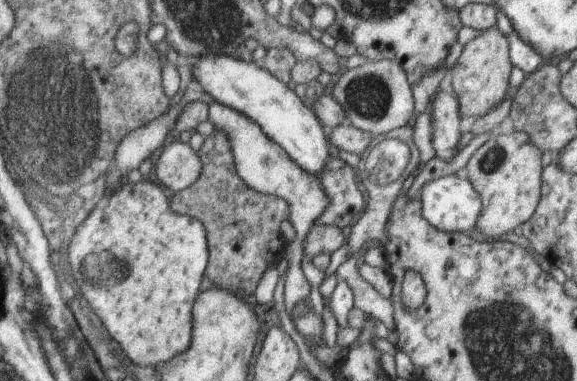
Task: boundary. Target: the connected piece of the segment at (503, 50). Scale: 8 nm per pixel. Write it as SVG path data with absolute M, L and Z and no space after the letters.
M497 27L483 30L479 36L464 45L461 55L453 69L449 72L450 91L460 104L460 114L481 117L491 108L499 106L509 88L509 74L513 70L512 58L509 58L507 35Z

